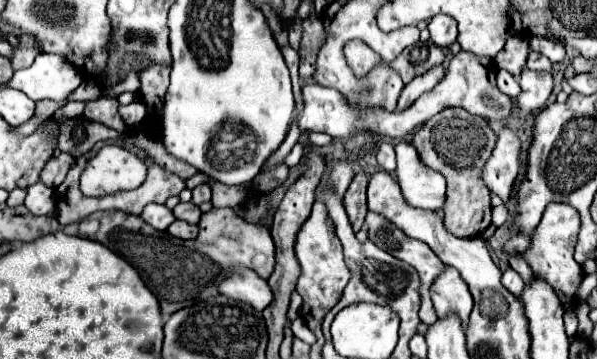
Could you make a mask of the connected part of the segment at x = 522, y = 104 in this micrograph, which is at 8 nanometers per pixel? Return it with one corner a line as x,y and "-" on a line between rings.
523,68
521,76
519,76
519,84
521,84
523,92
517,98
517,106
523,114
541,110
553,90
551,72
533,72
533,70

